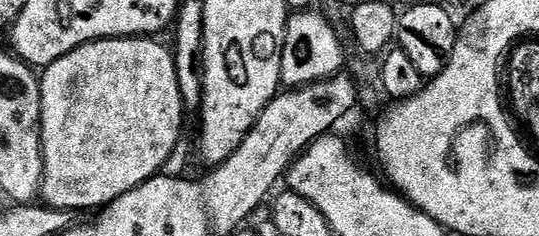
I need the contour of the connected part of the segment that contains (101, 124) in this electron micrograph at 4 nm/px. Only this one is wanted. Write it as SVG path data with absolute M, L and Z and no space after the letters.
M140 36L137 38L102 38L96 42L86 42L73 52L61 56L53 64L49 64L41 74L39 91L41 92L41 120L39 121L39 139L43 145L43 184L41 187L41 198L50 209L91 210L102 208L117 200L125 192L137 188L142 182L156 177L166 167L170 160L170 154L175 147L180 145L179 133L183 130L183 97L181 88L177 84L177 68L175 67L175 56L170 45L162 46L160 39L155 36Z

